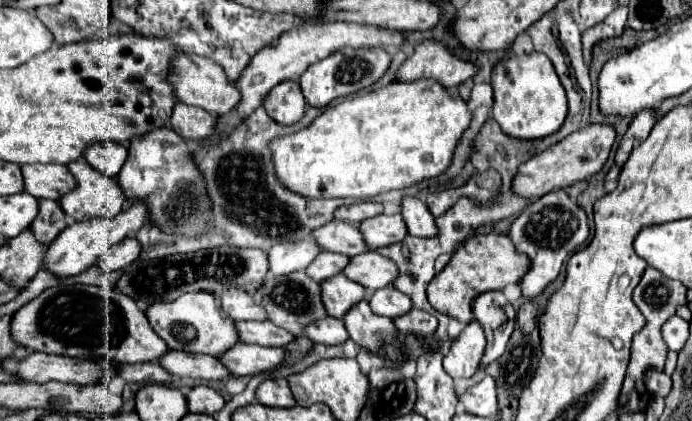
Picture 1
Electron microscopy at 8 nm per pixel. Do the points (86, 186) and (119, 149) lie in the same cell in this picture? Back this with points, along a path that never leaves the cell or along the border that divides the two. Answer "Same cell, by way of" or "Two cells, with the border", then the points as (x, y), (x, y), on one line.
Two cells, with the border (82, 159), (87, 161), (91, 168), (101, 172), (101, 174), (112, 179), (116, 178)

